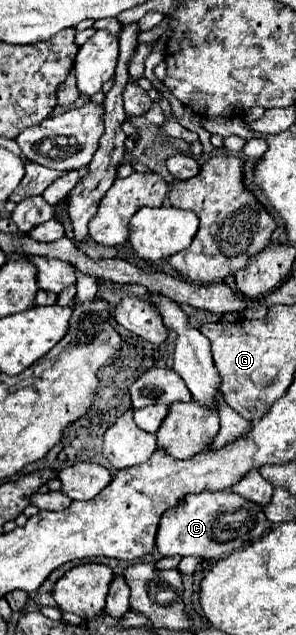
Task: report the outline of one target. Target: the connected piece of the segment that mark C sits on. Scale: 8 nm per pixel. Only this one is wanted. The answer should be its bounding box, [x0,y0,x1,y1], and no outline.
[156,490,268,560]

